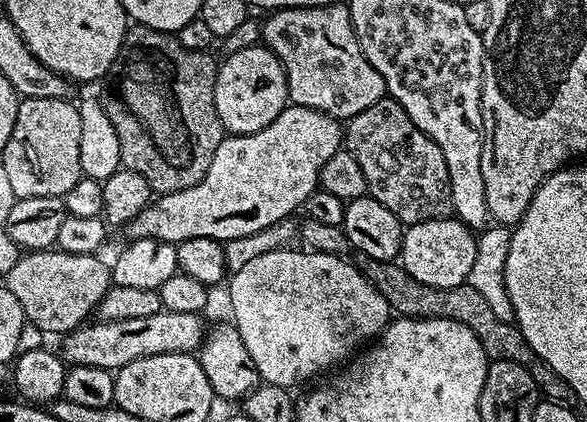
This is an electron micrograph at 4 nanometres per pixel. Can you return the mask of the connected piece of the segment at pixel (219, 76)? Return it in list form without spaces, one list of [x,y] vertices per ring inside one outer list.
[[[260,43],[226,54],[222,59],[215,75],[215,106],[226,132],[256,133],[261,127],[269,127],[289,104],[287,76],[275,52]]]

